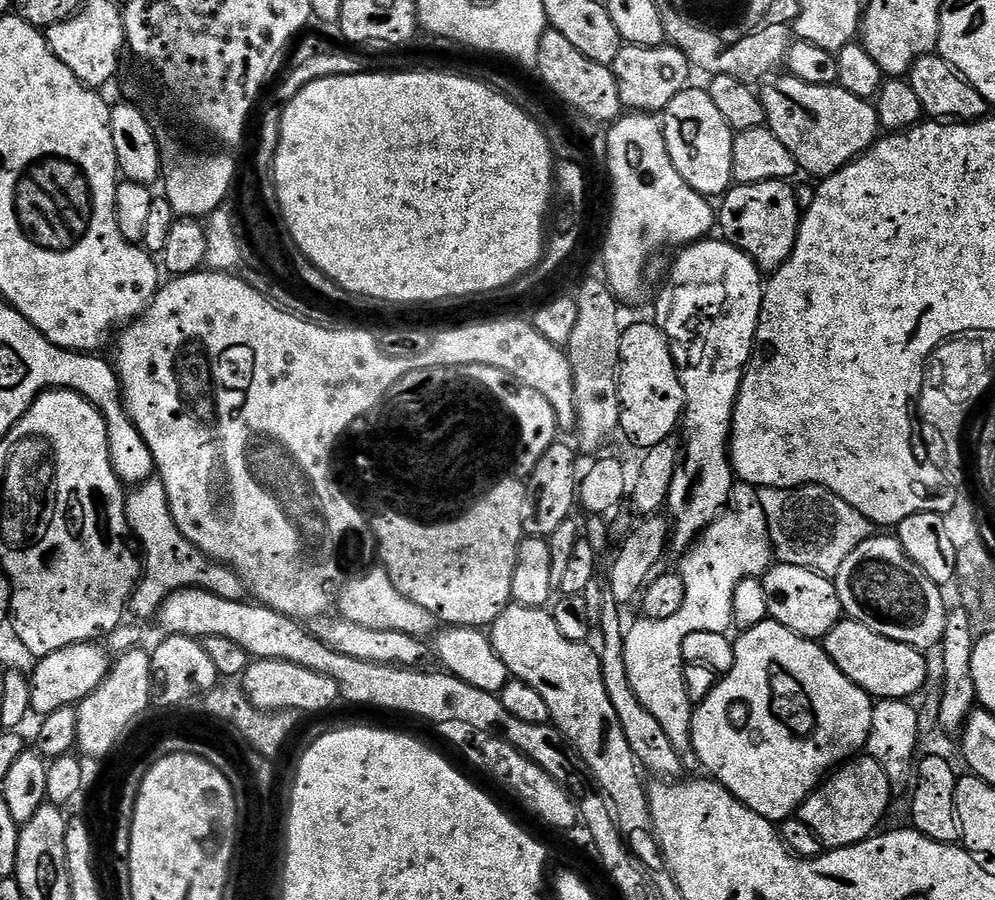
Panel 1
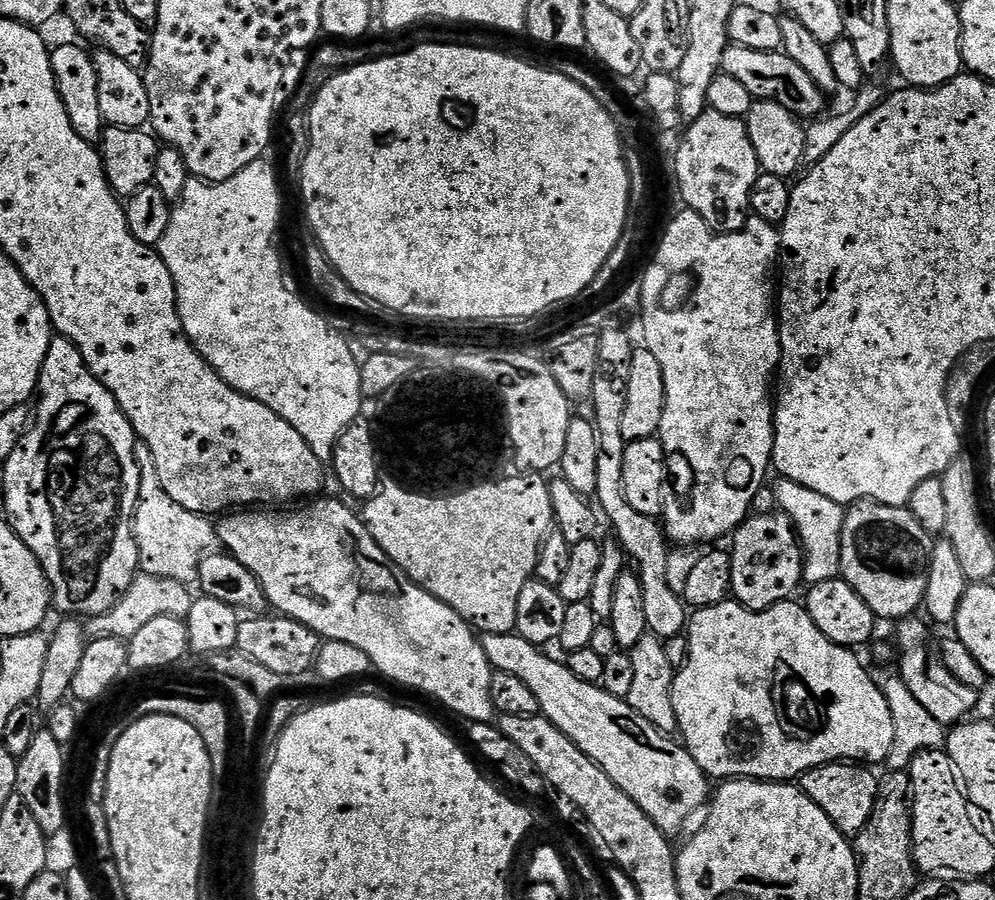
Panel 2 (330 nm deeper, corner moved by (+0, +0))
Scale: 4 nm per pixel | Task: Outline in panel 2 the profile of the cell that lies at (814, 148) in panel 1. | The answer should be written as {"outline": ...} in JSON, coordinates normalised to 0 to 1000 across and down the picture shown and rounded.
{"outline":[[[733,51],[729,56],[726,80],[727,83],[742,87],[742,91],[746,91],[759,110],[782,113],[799,129],[820,131],[828,120],[830,103],[820,94],[818,87],[814,87],[814,82],[810,82],[810,78],[806,78],[806,73],[802,73],[802,69],[789,62],[787,57],[767,58]]]}

